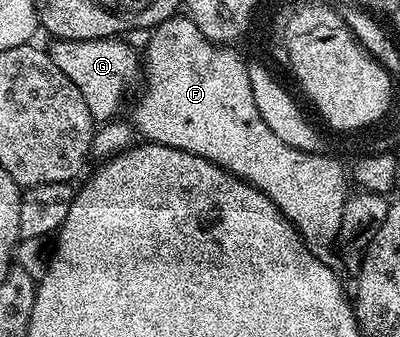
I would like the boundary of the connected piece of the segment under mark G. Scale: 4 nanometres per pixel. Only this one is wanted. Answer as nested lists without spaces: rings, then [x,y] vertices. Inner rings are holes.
[[[109,38],[106,40],[57,40],[53,39],[51,41],[52,45],[47,45],[46,51],[49,56],[51,56],[53,62],[58,66],[58,70],[62,70],[62,74],[66,74],[66,78],[70,78],[70,82],[74,82],[74,86],[78,86],[79,92],[82,94],[82,98],[86,101],[86,107],[90,110],[90,114],[92,115],[93,121],[96,122],[108,122],[113,119],[117,115],[116,112],[120,108],[120,103],[124,100],[124,91],[127,90],[128,87],[131,86],[132,83],[137,83],[138,77],[142,72],[142,60],[138,55],[137,49],[132,48],[129,45],[123,43],[120,38]]]

